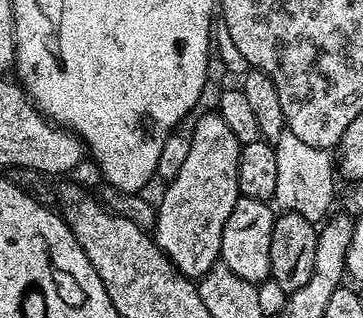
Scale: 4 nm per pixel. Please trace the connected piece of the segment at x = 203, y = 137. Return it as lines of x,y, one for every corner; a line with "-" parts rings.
211,111
189,129
189,155
175,178
166,182
167,190
157,201
153,236
155,244
186,277
204,277
220,260
221,231
229,211
241,196
237,183
237,163
241,148
237,135
229,131
218,111

